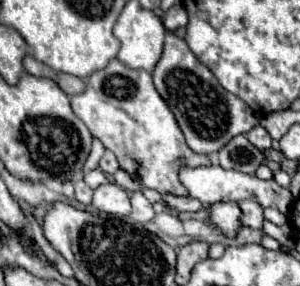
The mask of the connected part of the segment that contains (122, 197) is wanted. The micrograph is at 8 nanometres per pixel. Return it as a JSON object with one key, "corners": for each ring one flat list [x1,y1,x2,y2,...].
{"corners":[[114,182,102,184,94,190,94,200,92,206,100,212,106,214,114,214,114,216,124,216,130,214,130,200,128,200,128,192,124,188,120,188]]}

